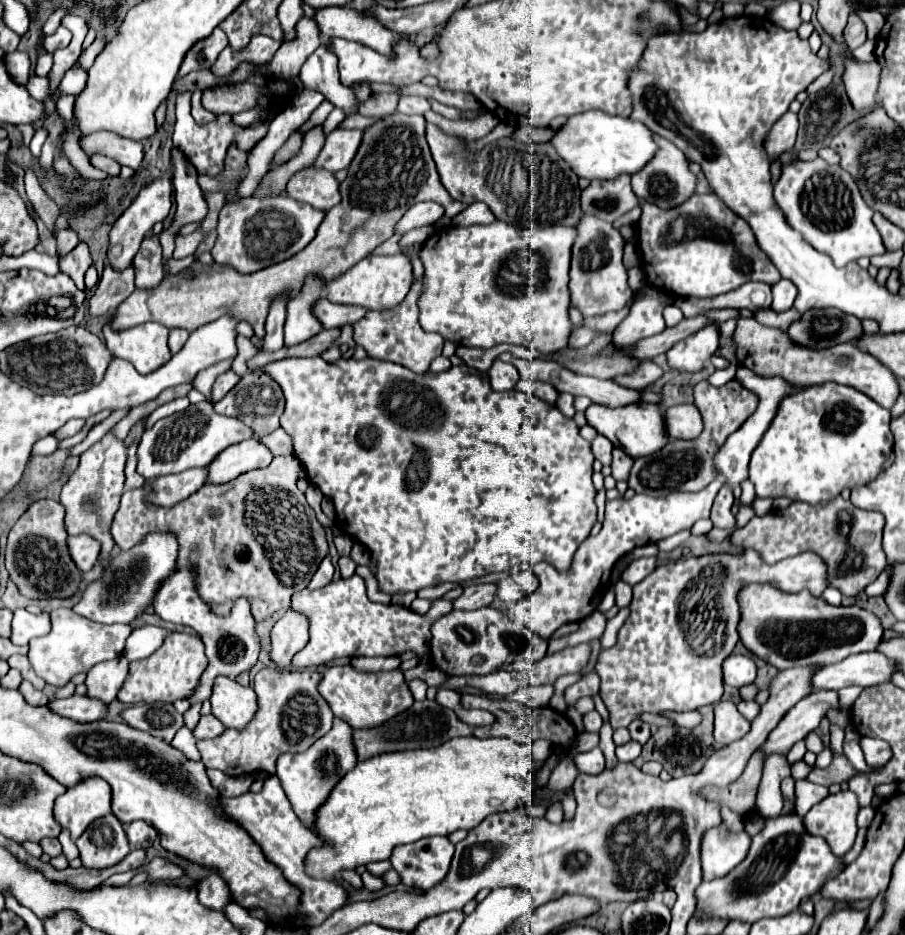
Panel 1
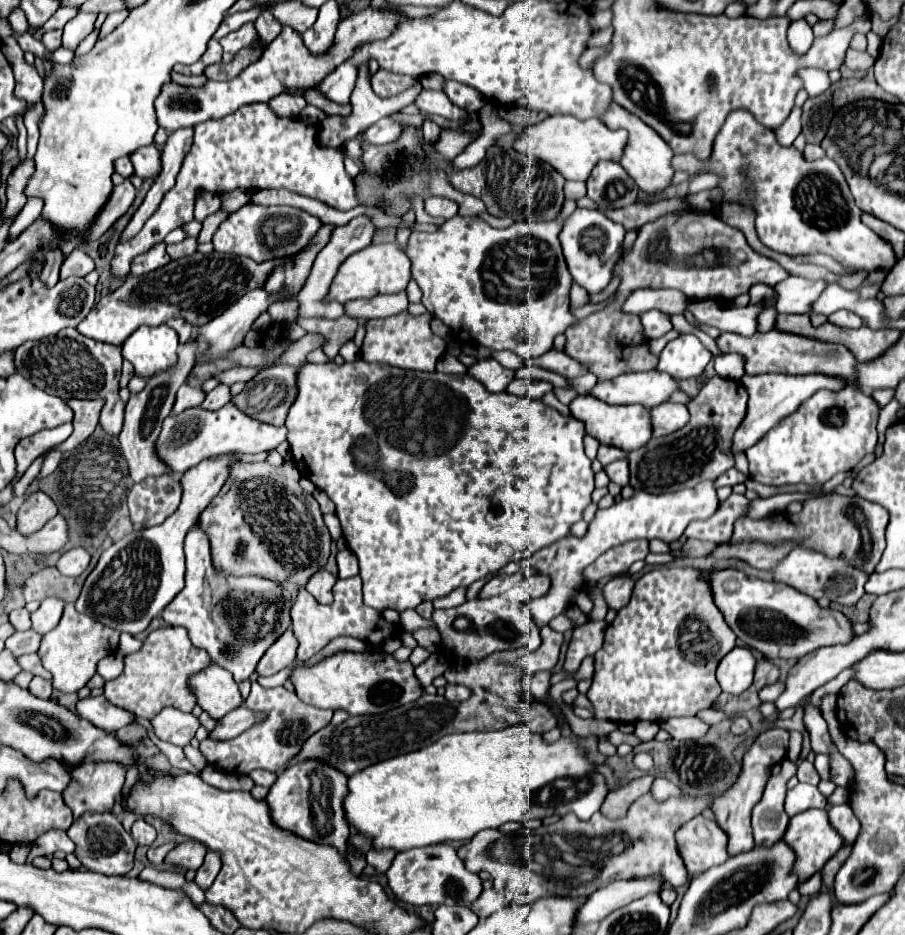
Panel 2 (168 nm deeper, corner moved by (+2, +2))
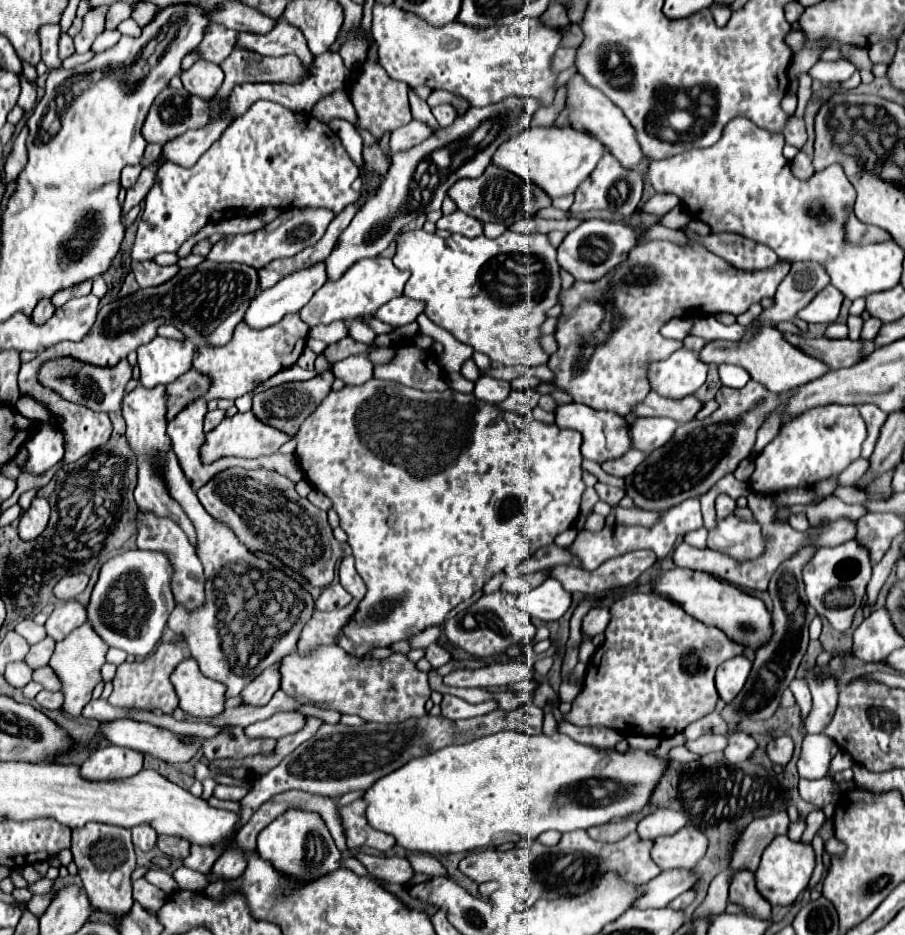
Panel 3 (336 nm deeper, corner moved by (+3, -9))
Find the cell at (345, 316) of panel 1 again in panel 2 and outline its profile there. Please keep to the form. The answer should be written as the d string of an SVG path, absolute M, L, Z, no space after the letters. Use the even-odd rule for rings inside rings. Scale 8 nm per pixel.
M396 292L396 294L376 296L372 300L352 300L346 304L346 314L372 320L372 318L394 316L396 312L404 312L406 308L408 308L406 292Z

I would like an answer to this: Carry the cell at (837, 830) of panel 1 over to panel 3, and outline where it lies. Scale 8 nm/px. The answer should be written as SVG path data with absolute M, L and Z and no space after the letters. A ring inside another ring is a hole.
M779 835L777 839L771 841L767 851L763 851L761 865L755 871L759 893L765 899L769 899L771 905L791 905L797 899L797 895L805 891L815 865L817 865L817 855L811 843L791 841L787 835Z

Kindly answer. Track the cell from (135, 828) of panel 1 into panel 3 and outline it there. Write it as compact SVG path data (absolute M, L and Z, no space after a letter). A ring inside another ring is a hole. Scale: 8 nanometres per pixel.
M139 825L139 827L133 827L131 829L133 833L133 845L141 851L151 851L155 847L155 841L157 841L157 835L151 827L147 825Z

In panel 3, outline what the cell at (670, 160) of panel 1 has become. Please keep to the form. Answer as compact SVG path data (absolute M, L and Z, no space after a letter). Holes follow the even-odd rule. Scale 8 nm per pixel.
M575 75L569 79L567 83L567 99L573 105L573 115L571 115L571 127L587 131L589 135L593 135L595 139L599 139L609 153L629 171L637 171L643 179L647 179L647 171L649 171L649 157L643 153L635 129L631 127L631 123L627 121L627 117L623 115L623 111L619 111L619 107L615 107L599 89L589 87L589 83L585 83L585 79L581 75Z

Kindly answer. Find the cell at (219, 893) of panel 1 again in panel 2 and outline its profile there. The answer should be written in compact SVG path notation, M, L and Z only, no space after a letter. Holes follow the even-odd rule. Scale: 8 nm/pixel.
M208 850L204 864L202 864L202 866L198 868L198 872L196 872L196 884L198 884L202 890L210 888L212 882L214 882L214 878L218 876L218 872L220 872L220 854Z

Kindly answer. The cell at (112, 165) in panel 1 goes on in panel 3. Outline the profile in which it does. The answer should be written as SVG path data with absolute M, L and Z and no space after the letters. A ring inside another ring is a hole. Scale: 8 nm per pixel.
M133 165L133 167L125 167L125 169L121 171L121 185L123 185L125 189L129 189L129 187L131 187L133 183L135 183L135 179L139 177L141 169L143 169L143 165Z

